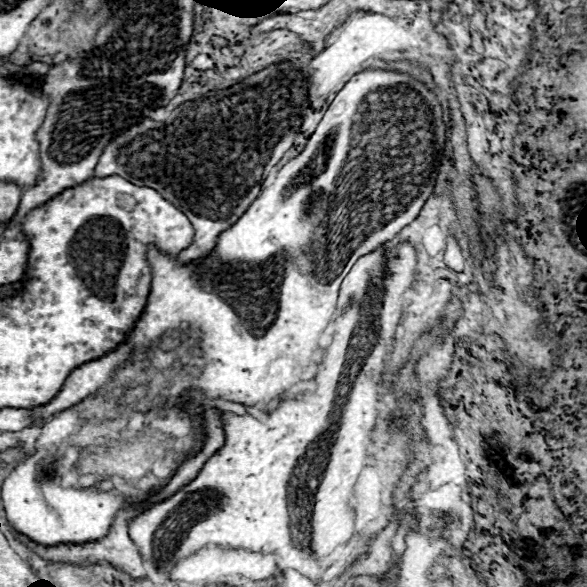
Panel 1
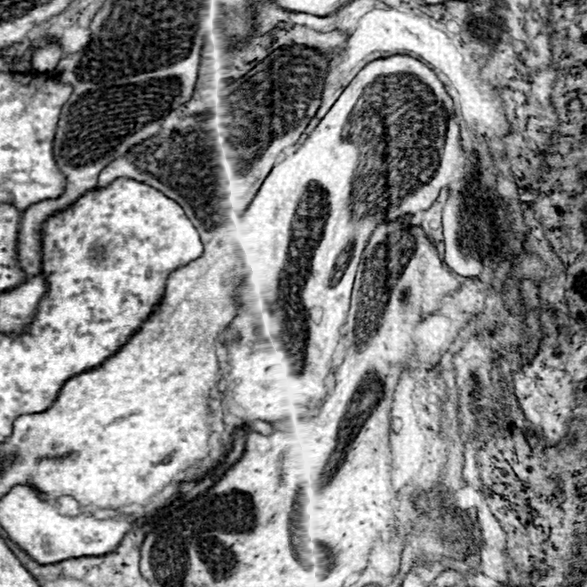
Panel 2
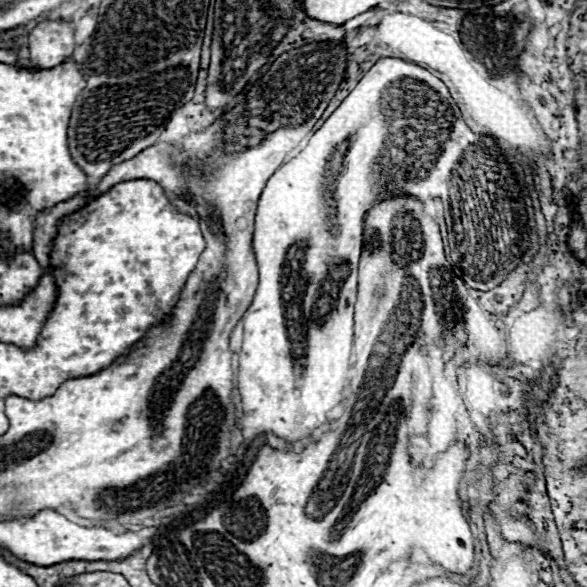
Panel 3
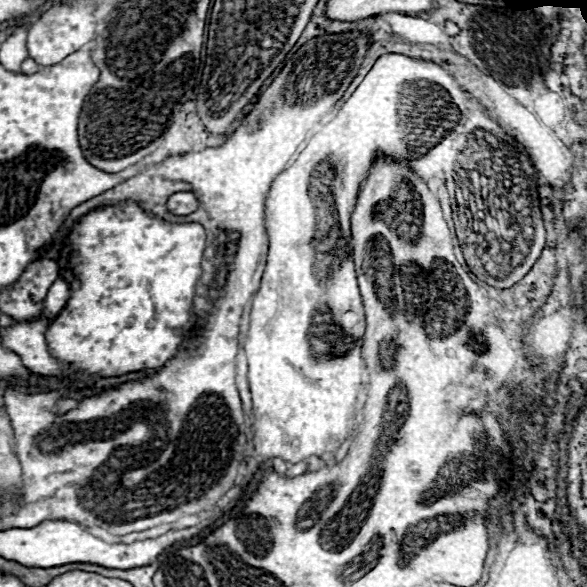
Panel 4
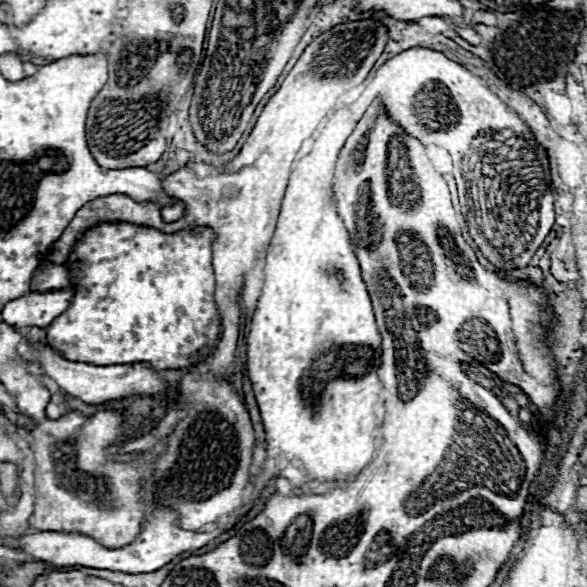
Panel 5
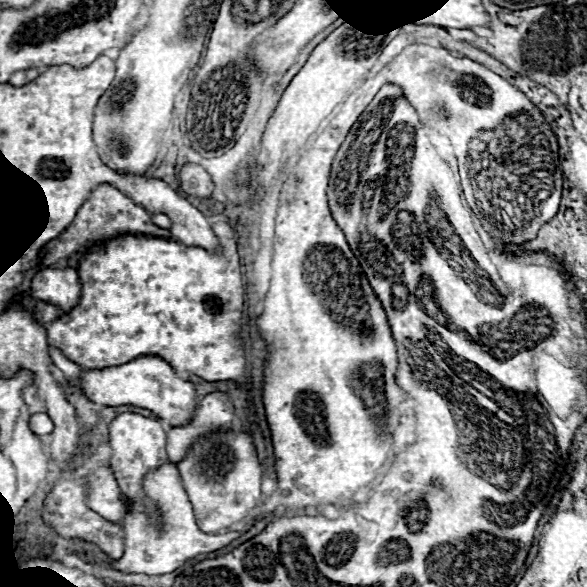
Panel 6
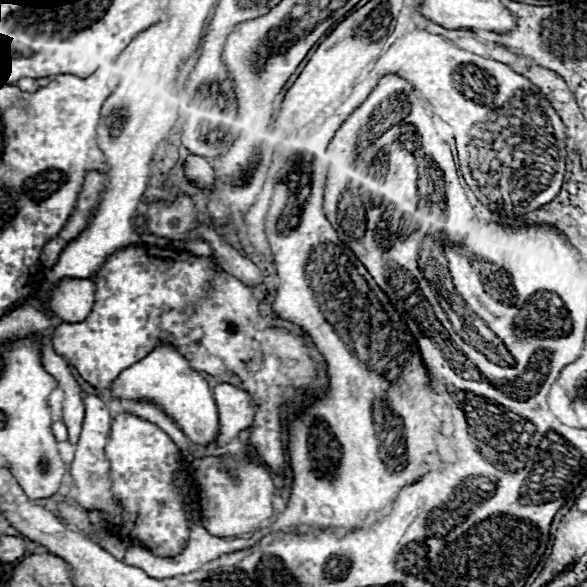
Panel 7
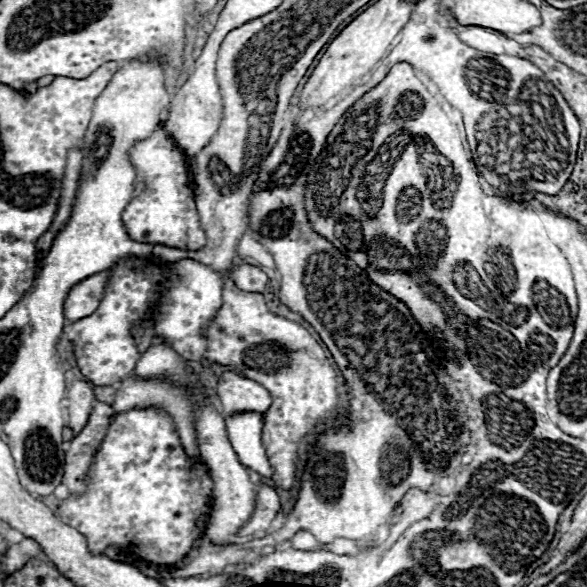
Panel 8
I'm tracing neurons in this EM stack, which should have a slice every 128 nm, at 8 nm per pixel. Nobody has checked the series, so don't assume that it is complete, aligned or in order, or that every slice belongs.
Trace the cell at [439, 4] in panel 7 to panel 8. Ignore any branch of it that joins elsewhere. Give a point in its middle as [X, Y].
[478, 5]

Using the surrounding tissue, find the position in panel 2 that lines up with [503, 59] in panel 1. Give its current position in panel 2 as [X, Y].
[502, 55]

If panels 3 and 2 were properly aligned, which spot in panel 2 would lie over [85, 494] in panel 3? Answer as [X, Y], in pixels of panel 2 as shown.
[86, 498]

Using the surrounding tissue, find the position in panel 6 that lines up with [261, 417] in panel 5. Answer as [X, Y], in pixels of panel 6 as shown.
[261, 417]

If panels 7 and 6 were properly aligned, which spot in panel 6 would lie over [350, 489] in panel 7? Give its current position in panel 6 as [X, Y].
[346, 487]

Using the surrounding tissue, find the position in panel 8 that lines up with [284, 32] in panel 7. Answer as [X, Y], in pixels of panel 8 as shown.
[288, 34]

